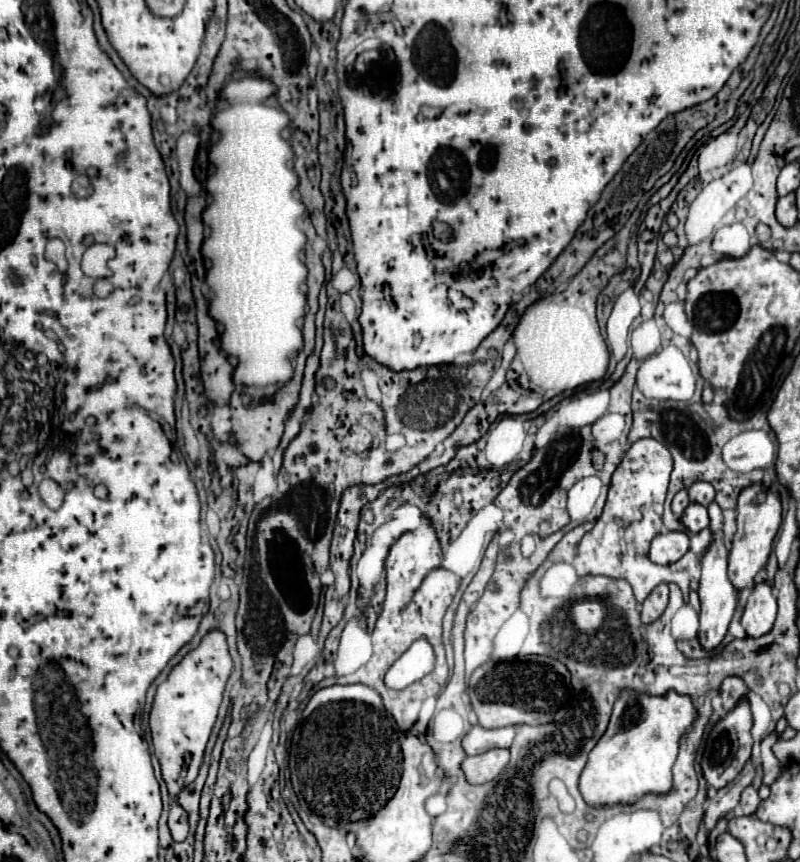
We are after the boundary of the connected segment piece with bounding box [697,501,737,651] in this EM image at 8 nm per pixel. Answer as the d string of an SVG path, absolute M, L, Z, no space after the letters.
M713 501L709 505L709 519L711 519L711 531L713 531L713 543L707 549L707 553L701 559L701 581L699 581L699 599L701 599L701 621L699 621L699 643L705 651L713 651L719 647L719 643L723 641L729 623L733 619L735 607L737 607L737 591L733 589L729 577L727 577L727 551L723 545L723 533L721 533L721 525L723 525L723 515L719 505Z

